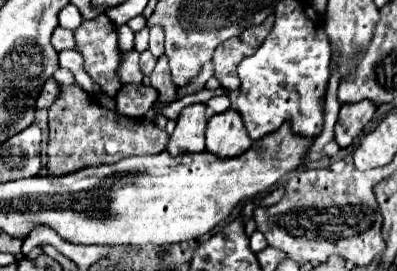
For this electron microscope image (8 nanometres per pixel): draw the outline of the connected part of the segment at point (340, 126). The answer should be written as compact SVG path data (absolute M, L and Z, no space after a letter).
M374 102L346 104L340 108L340 116L336 122L336 138L334 138L340 148L348 148L352 144L352 140L370 122L374 110L376 110Z

